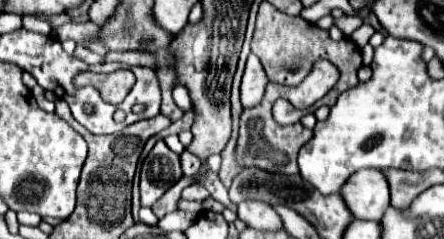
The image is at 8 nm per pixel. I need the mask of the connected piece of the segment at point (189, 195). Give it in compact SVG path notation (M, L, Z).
M192 184L192 186L182 190L182 198L184 200L204 200L204 198L208 198L208 192L200 184Z

